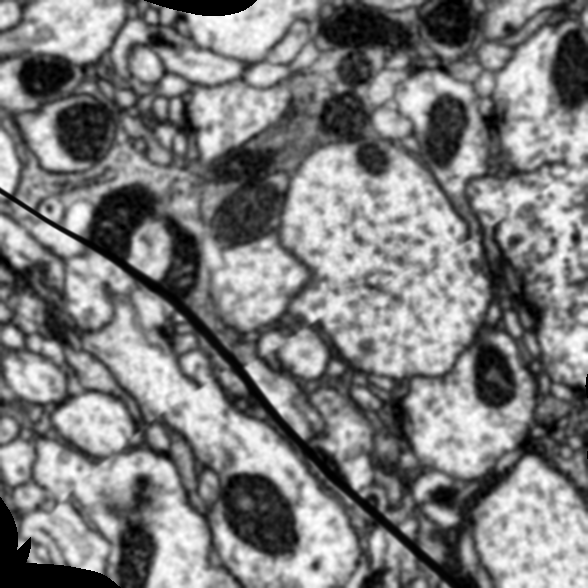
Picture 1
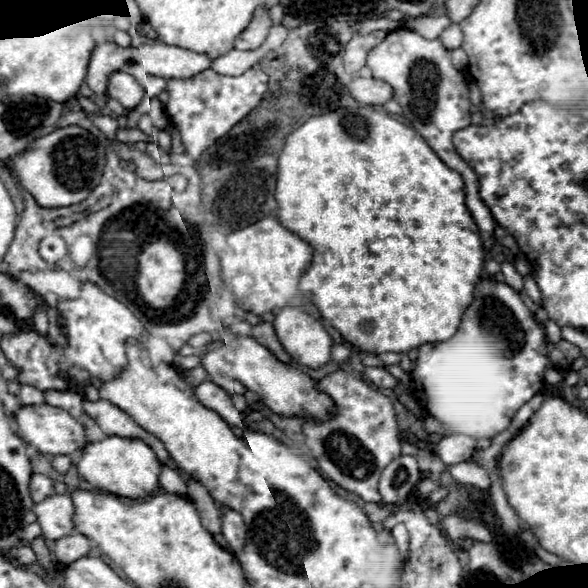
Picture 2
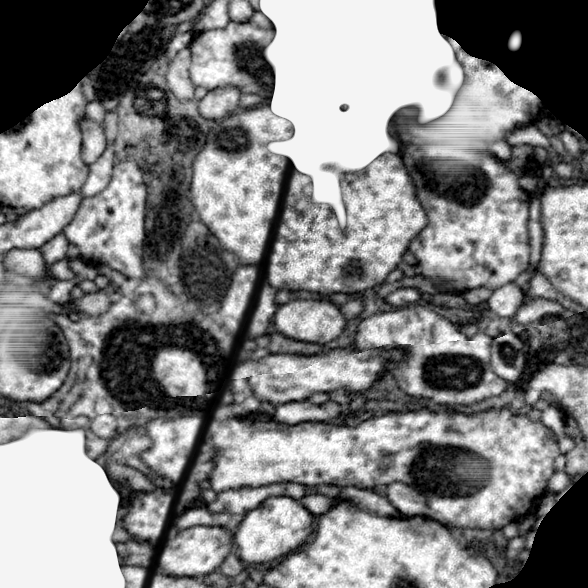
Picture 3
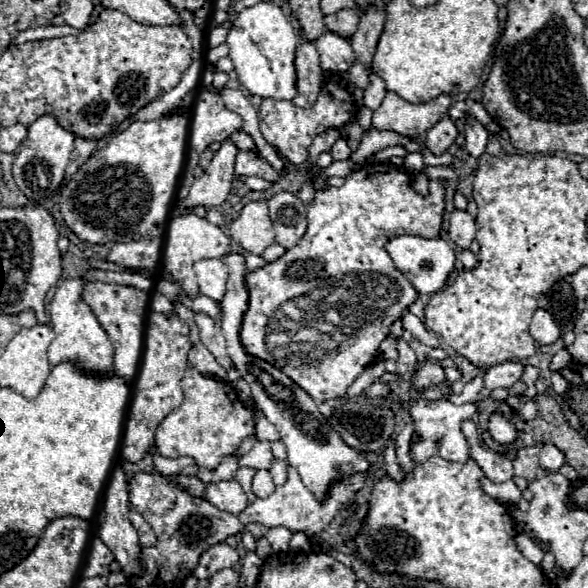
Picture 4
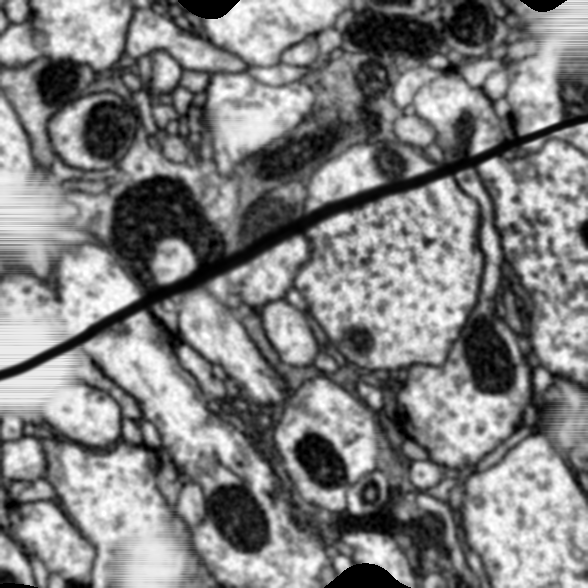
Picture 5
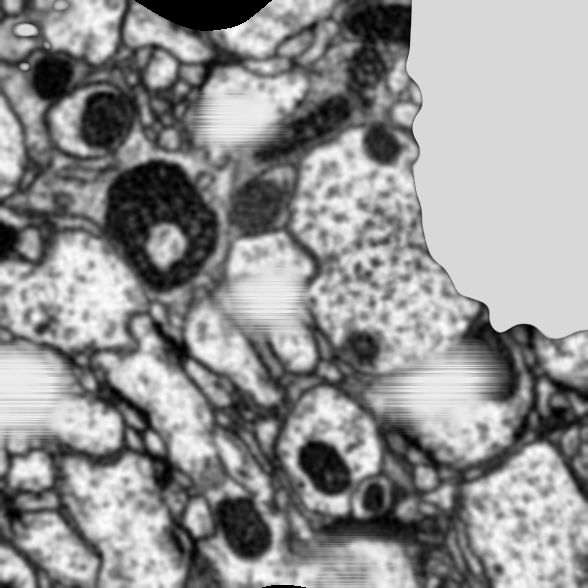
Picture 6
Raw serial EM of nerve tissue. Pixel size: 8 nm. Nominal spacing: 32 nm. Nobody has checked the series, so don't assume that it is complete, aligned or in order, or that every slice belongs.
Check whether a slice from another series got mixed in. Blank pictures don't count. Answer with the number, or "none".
4

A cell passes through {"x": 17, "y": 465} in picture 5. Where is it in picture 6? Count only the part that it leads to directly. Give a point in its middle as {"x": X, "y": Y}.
{"x": 35, "y": 472}

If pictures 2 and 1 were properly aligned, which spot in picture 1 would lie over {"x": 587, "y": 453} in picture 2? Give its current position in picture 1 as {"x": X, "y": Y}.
{"x": 559, "y": 511}

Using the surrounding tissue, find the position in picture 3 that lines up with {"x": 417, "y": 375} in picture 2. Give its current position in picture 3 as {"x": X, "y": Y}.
{"x": 427, "y": 271}

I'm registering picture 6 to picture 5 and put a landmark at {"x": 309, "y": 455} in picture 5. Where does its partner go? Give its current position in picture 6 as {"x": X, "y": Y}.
{"x": 312, "y": 463}

